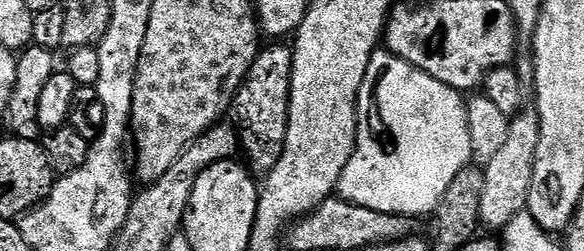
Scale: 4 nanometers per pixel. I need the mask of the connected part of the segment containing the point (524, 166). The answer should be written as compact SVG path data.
M526 107L516 113L509 122L507 139L503 148L484 165L485 182L483 183L483 199L479 203L481 225L486 230L505 231L512 226L515 215L526 212L531 191L531 175L535 171L535 151L539 147L539 131L541 120L536 108Z

